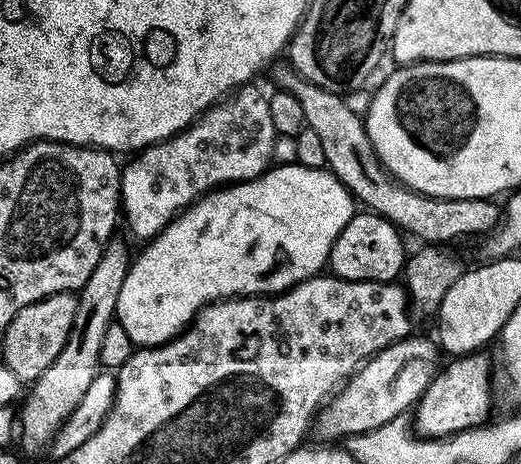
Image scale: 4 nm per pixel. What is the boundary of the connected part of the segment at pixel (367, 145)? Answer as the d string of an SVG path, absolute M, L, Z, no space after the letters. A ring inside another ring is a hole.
M282 62L273 69L274 80L279 89L300 98L304 110L306 127L316 130L324 150L326 168L350 191L350 195L363 209L391 220L403 233L411 232L426 244L449 245L449 240L461 236L483 237L498 227L504 212L493 199L487 198L436 198L413 192L405 184L399 184L380 162L376 150L366 133L366 121L359 113L352 111L346 96L320 90L311 80L298 75L289 63Z

